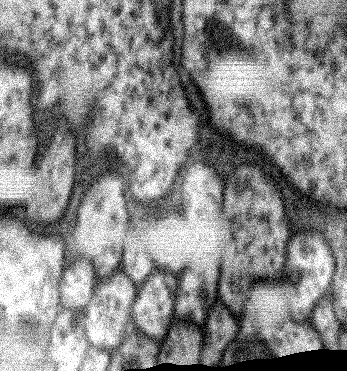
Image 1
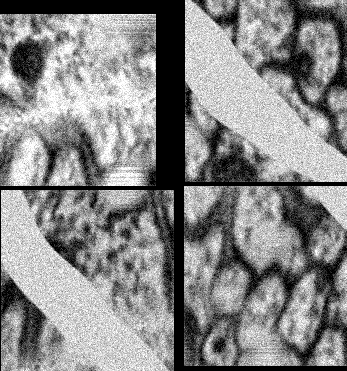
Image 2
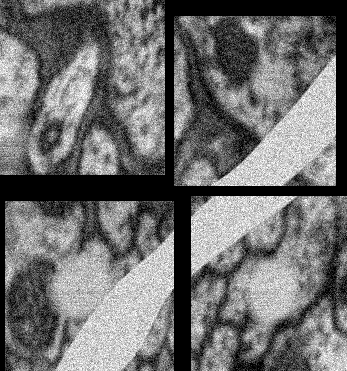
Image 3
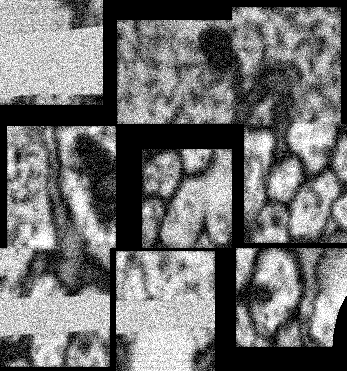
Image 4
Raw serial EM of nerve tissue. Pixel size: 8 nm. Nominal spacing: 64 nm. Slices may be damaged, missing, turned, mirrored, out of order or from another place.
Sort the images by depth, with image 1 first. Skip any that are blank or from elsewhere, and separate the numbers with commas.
1, 4, 2, 3

